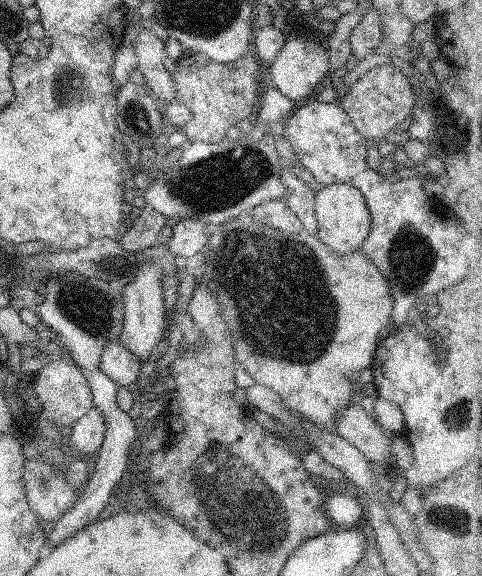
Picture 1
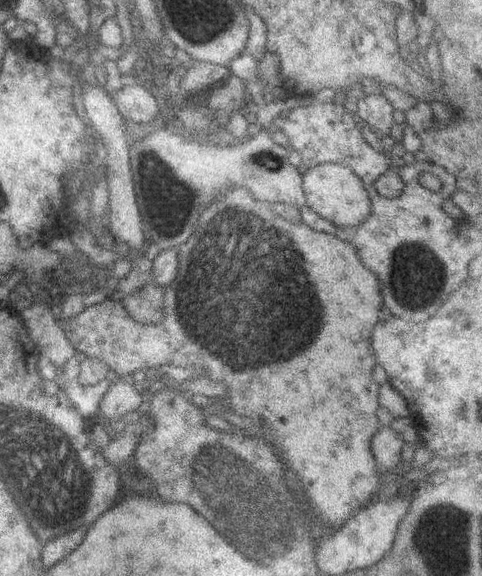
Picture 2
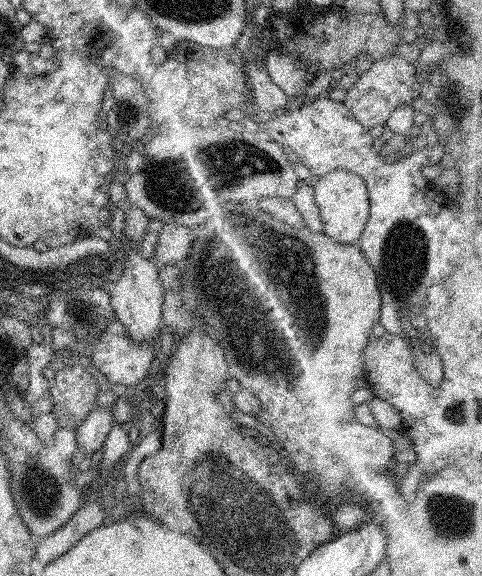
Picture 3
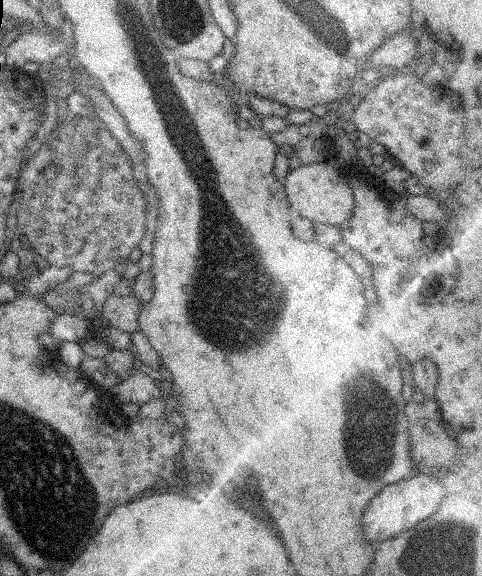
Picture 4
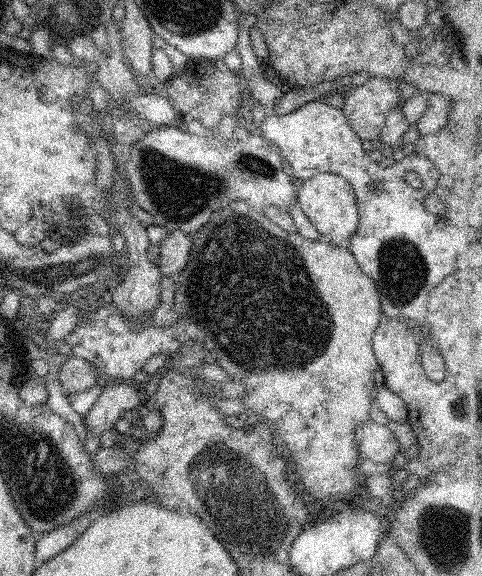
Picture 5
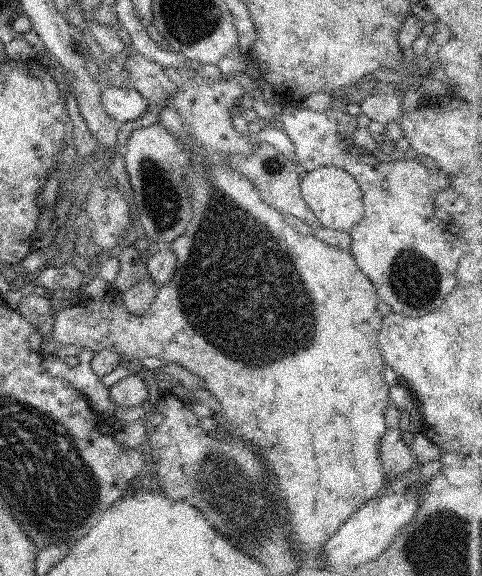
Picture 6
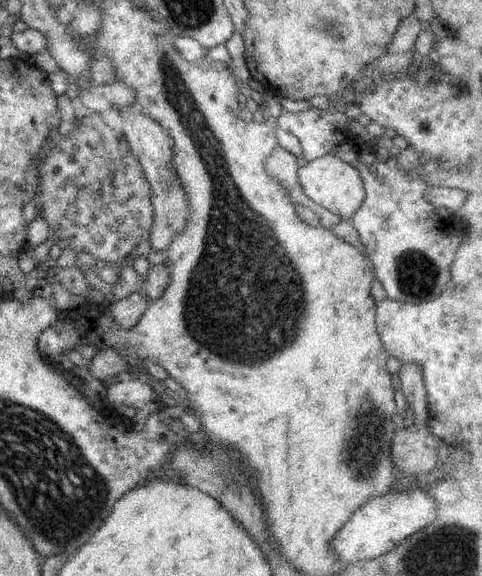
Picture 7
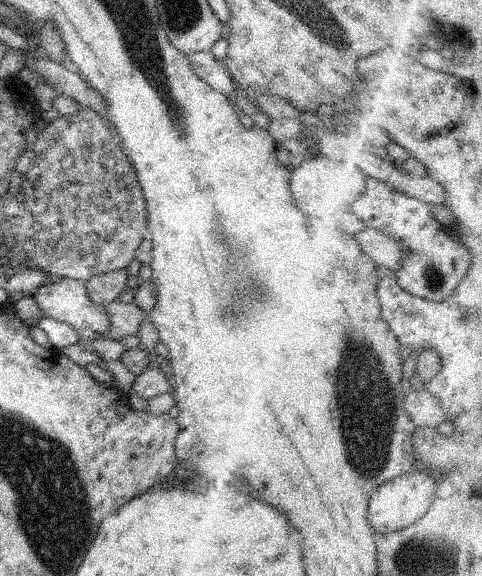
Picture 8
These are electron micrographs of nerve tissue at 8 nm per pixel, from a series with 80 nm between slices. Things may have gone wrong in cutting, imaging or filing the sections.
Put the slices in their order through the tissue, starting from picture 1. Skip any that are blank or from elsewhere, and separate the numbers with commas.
1, 3, 5, 2, 6, 7, 4, 8

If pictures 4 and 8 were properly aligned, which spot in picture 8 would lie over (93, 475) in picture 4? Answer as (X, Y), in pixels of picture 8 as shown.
(93, 479)

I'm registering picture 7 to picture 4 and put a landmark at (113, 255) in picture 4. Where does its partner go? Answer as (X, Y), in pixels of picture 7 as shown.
(123, 252)

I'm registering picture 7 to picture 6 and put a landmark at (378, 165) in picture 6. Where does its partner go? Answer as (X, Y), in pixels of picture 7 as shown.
(380, 159)

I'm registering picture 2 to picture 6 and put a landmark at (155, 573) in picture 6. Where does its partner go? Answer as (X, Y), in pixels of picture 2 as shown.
(158, 572)

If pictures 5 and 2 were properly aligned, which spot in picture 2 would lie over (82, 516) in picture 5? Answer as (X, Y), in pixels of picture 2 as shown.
(87, 514)

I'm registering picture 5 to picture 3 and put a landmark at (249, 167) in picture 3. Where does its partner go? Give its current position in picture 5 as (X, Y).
(248, 174)

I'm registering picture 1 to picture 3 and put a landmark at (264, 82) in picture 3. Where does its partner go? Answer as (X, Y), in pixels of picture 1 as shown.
(267, 86)

